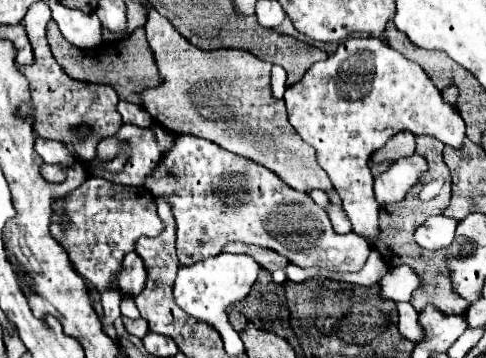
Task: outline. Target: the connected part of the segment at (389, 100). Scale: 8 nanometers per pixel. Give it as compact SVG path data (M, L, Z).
M375 37L347 39L325 61L313 63L301 81L287 87L285 103L291 125L303 141L315 147L317 163L325 169L333 187L343 199L343 209L353 223L353 231L365 239L379 237L379 205L373 197L373 173L369 169L371 153L381 149L395 133L405 129L413 131L415 135L433 135L435 139L451 147L461 147L465 137L463 119L449 103L441 99L439 89L429 81L421 65L409 61L405 55Z

